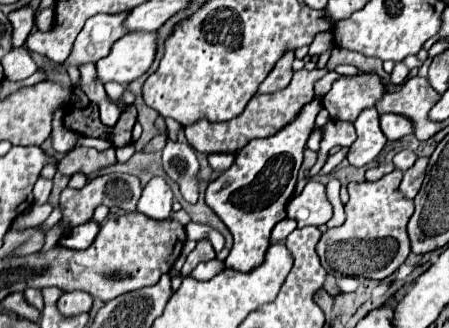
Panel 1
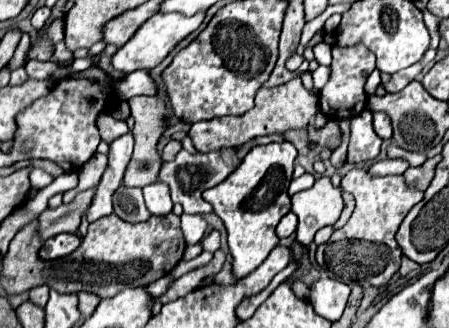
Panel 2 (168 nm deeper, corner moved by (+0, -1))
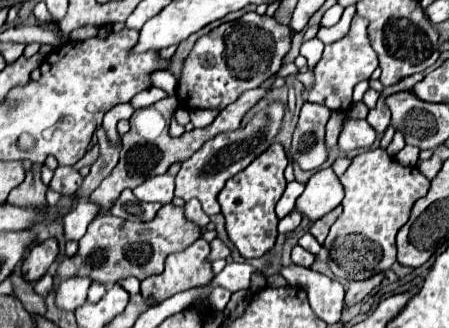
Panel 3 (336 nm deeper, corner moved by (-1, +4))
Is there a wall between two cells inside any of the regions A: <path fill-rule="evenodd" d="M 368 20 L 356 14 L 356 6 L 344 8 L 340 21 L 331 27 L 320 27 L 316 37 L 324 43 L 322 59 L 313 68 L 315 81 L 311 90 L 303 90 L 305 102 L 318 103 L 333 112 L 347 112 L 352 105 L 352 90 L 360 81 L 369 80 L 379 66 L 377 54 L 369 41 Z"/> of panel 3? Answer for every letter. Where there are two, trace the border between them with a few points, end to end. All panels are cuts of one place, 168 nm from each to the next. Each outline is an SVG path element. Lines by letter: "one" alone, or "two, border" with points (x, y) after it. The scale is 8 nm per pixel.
A: two, border (356, 14), (350, 21), (347, 33), (341, 38), (325, 45)

